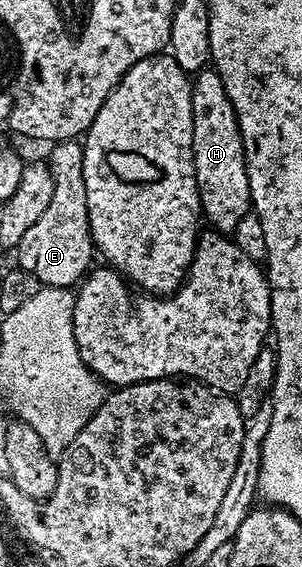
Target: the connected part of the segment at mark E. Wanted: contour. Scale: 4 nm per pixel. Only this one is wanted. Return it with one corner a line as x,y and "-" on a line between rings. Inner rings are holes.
83,151
56,154
50,159
54,194
50,197
50,206
42,213
42,218
34,222
32,232
26,230
18,249
18,267
28,271
40,280
41,285
49,288
67,288
79,285
86,273
93,267
94,245
90,222
84,224
86,206
86,178
84,177

